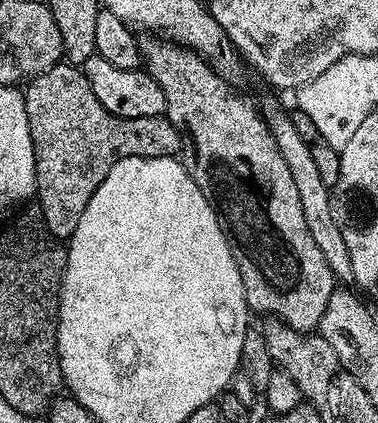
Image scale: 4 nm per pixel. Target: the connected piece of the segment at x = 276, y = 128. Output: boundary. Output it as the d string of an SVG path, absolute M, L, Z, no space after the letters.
M263 99L259 102L259 109L283 160L287 160L287 168L291 168L291 177L294 178L295 189L299 192L307 232L311 232L319 252L323 252L323 260L327 260L334 279L351 279L351 256L347 252L347 244L343 241L343 232L339 232L339 224L335 224L335 212L331 212L331 187L323 184L322 178L319 177L315 159L311 157L311 148L303 144L303 136L299 136L295 129L292 113L288 109L285 111L275 99Z

